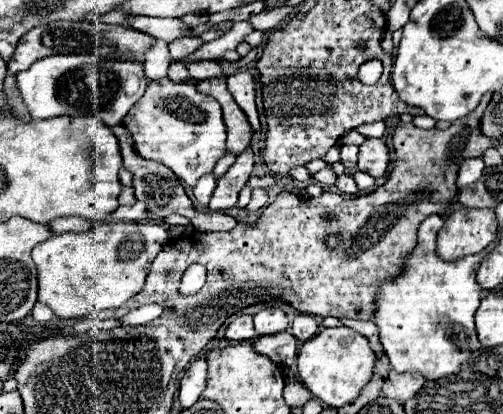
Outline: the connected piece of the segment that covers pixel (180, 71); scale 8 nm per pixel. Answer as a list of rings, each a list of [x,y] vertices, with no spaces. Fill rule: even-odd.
[[[172,62],[172,64],[170,64],[170,68],[168,68],[168,78],[174,80],[174,82],[186,82],[186,80],[190,80],[186,66],[182,66],[180,62]]]

